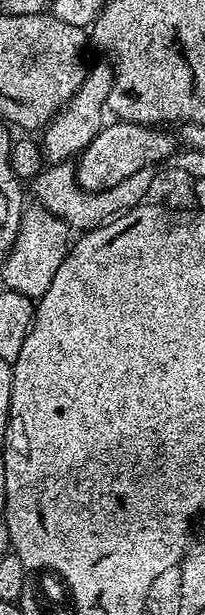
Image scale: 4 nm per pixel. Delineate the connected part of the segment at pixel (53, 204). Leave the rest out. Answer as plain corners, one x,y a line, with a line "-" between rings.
53,163
31,179
30,186
34,200
46,211
64,220
71,229
85,232
110,223
119,214
141,205
149,197
154,171
153,167
147,166
110,189
91,191
79,185
77,169
73,163

